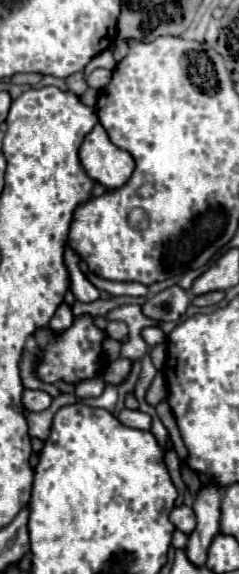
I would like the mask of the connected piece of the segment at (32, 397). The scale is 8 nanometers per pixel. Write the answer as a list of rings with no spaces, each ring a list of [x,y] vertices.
[[[25,391],[23,393],[23,403],[29,411],[45,411],[51,405],[53,397],[47,391]]]

